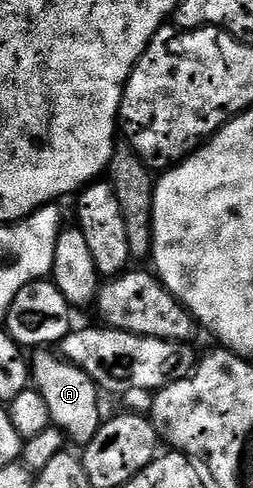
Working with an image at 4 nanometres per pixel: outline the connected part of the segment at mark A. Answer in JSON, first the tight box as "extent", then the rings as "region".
{"extent":[31,350,103,446],"region":[[[37,350],[31,356],[31,384],[36,392],[43,394],[50,421],[60,428],[72,443],[74,440],[78,446],[89,444],[103,423],[101,404],[97,401],[99,389],[96,382],[79,365],[66,360],[56,351]]]}

